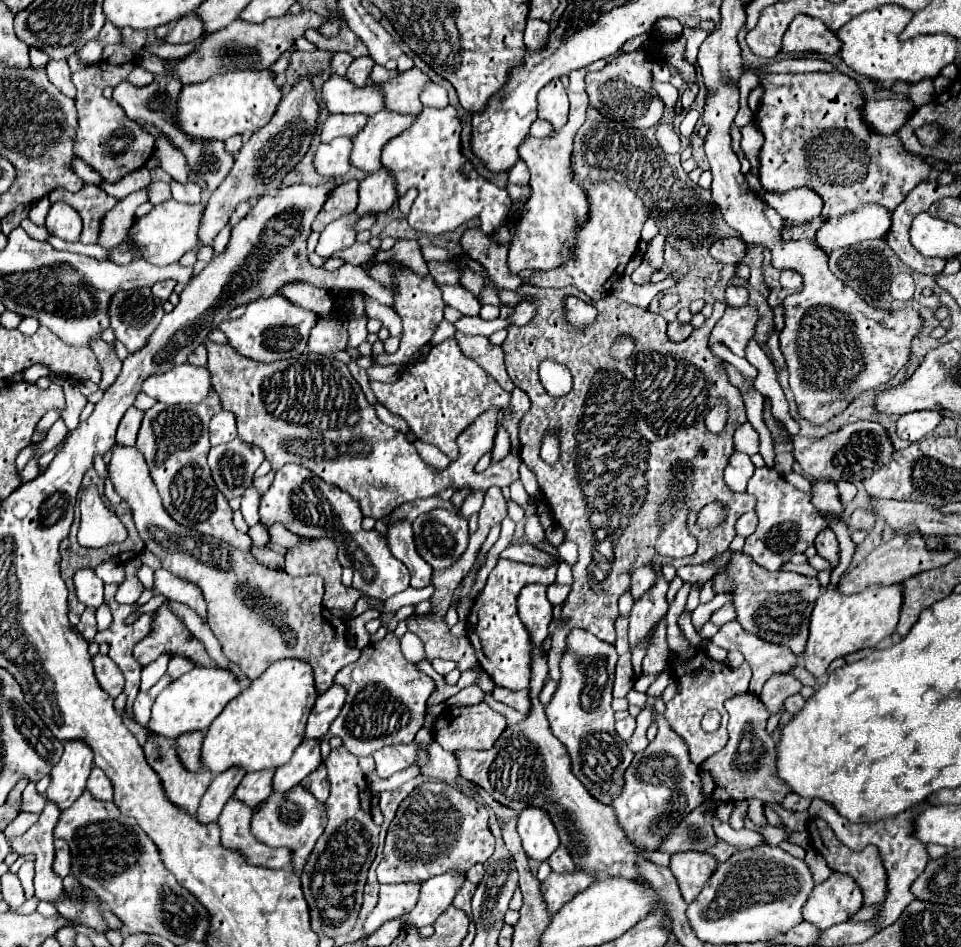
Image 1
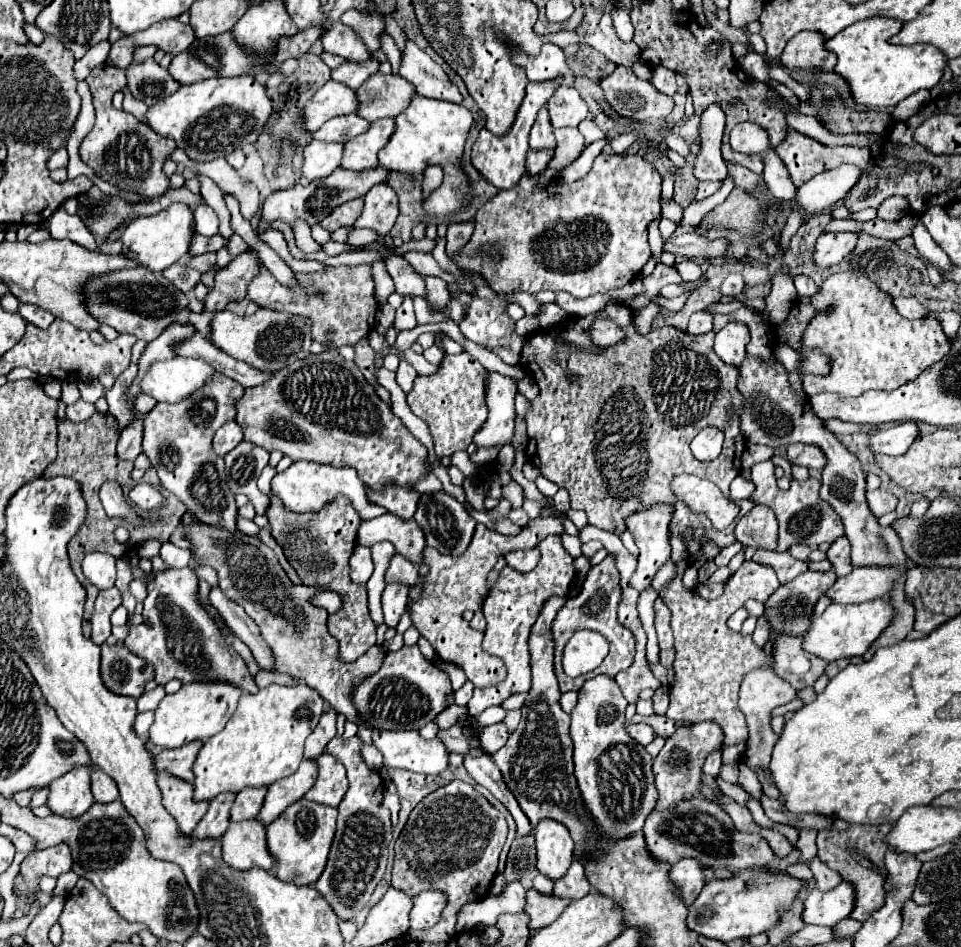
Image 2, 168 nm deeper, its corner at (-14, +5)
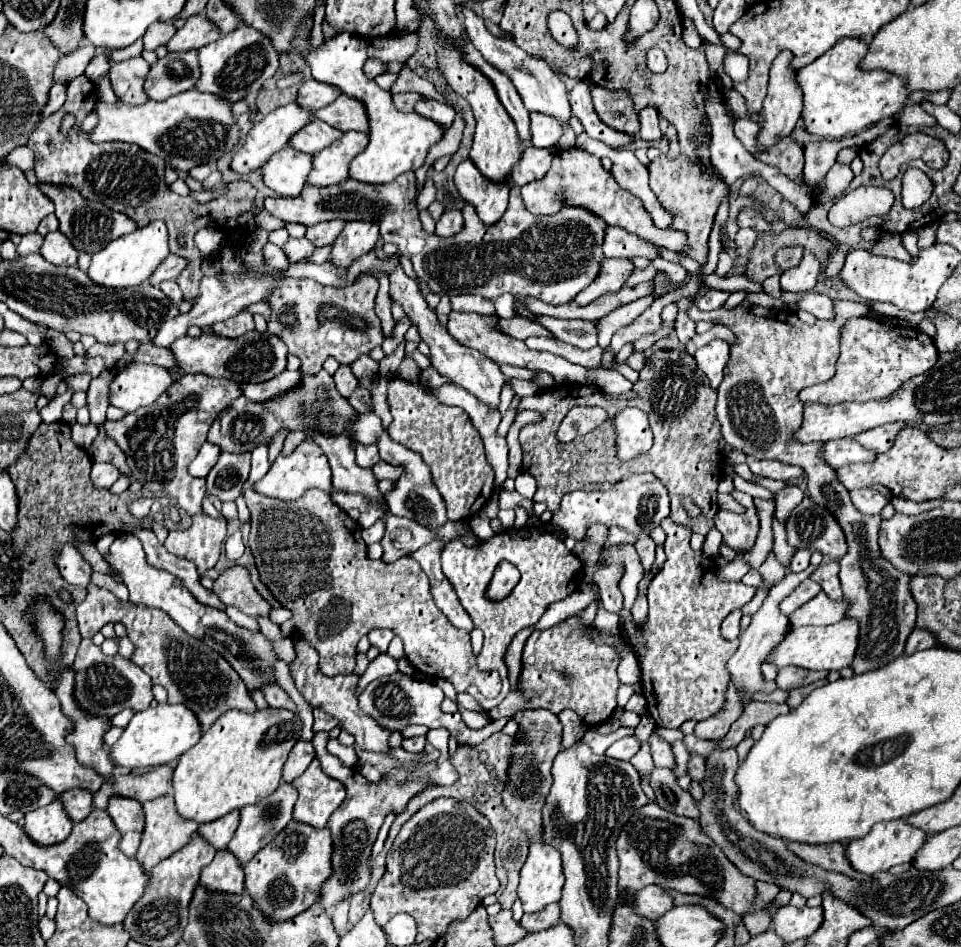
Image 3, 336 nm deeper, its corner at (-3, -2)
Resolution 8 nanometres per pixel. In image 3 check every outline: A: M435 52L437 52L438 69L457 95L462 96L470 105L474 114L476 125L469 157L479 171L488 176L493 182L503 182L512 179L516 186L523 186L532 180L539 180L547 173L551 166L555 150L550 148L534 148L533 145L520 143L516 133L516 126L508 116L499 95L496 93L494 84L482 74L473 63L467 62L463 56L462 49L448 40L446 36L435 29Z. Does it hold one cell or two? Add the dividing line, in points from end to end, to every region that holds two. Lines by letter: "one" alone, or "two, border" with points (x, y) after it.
A: two, border (526, 145), (511, 169), (510, 178)

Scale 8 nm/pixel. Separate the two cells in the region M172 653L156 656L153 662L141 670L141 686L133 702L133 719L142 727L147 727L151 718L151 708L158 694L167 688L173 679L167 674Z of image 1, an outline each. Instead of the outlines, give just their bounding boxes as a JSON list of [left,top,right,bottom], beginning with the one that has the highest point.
[[139,653,172,691],[133,673,173,727]]

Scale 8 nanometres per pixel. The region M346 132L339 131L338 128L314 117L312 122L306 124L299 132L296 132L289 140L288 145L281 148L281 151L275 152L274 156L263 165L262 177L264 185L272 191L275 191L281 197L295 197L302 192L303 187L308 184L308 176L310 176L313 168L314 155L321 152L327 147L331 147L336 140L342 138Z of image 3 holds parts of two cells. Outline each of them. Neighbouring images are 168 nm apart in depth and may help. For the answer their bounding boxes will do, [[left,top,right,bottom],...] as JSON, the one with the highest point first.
[[288,116,346,155],[263,145,314,197]]

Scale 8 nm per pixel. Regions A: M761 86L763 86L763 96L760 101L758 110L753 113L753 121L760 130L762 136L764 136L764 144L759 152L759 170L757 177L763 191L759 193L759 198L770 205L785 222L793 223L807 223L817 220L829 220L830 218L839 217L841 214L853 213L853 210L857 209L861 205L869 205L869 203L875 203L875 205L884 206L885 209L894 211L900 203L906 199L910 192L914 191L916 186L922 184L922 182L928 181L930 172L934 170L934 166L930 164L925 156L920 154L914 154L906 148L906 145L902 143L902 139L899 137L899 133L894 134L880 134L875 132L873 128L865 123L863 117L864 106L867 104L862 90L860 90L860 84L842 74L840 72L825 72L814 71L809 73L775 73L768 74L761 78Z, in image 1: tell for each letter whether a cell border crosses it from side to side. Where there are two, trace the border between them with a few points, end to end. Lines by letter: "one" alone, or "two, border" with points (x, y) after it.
A: two, border (763, 191), (780, 192), (799, 186), (809, 187), (819, 195), (822, 201), (821, 219)

